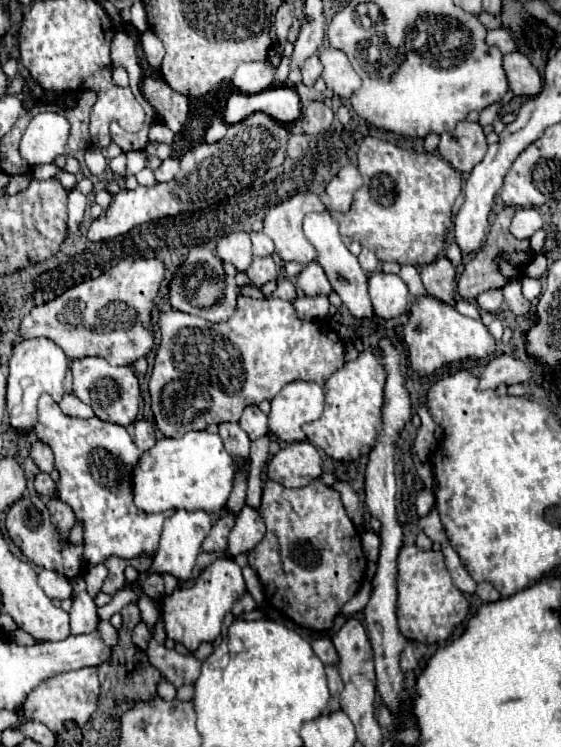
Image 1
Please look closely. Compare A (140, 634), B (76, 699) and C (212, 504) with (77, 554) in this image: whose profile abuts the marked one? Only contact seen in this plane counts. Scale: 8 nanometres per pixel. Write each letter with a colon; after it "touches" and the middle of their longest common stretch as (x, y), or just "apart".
A: apart
B: apart
C: apart

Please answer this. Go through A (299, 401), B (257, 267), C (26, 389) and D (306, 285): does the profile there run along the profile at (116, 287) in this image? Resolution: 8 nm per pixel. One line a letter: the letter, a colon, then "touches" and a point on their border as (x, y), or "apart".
A: apart
B: apart
C: touches (51, 341)
D: apart

